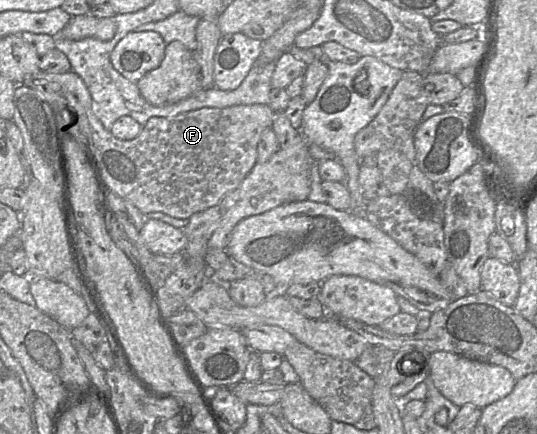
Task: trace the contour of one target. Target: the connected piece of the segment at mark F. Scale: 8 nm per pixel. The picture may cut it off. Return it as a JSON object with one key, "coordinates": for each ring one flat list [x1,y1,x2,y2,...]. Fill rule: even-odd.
{"coordinates":[[38,71,28,76,20,85,35,90,54,109,60,125,79,125,86,137,80,142,90,151,111,191,133,203,144,214,162,212,180,219,189,219,192,215,217,205,240,185,257,163,260,136,265,129,272,127,274,116,274,111,266,104,201,108,174,117,152,117,136,138,120,140,96,116,91,94,85,82,75,72,55,74]]}

